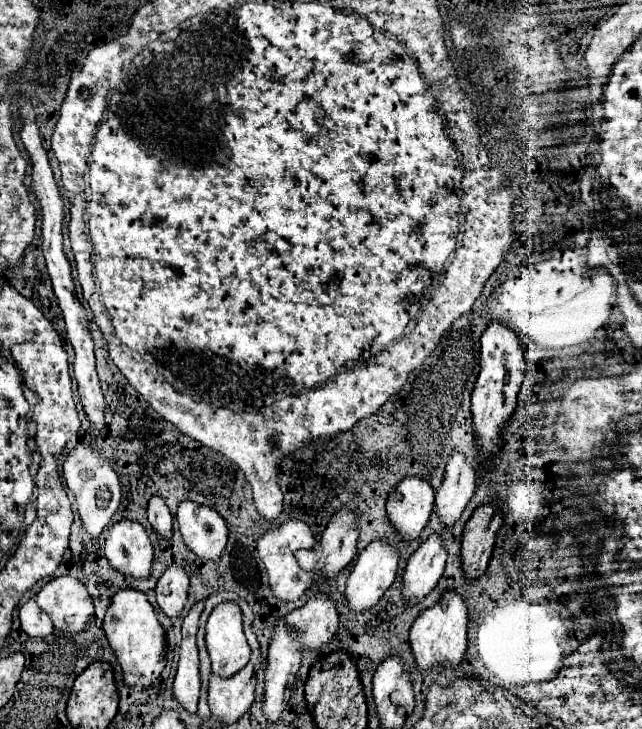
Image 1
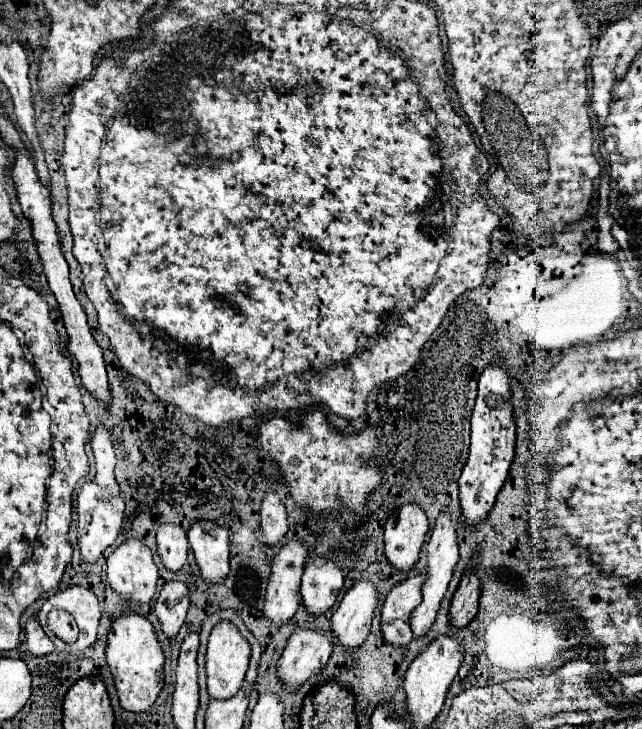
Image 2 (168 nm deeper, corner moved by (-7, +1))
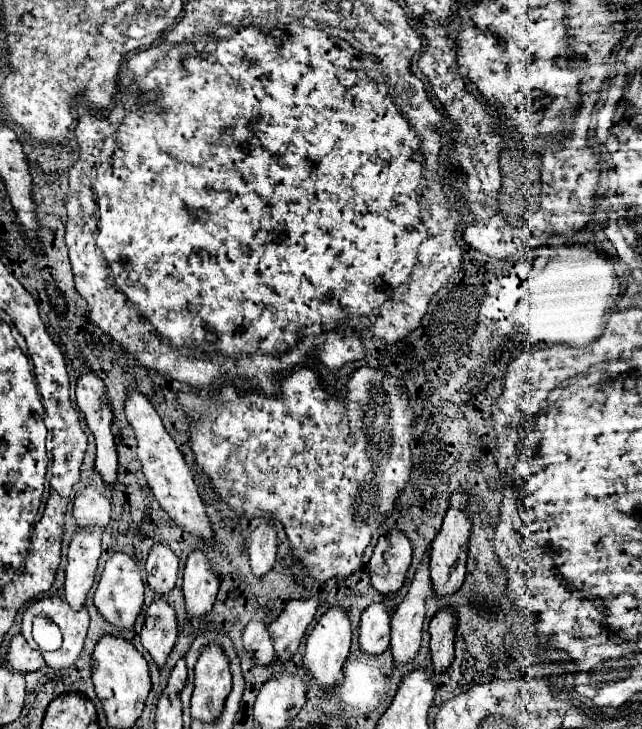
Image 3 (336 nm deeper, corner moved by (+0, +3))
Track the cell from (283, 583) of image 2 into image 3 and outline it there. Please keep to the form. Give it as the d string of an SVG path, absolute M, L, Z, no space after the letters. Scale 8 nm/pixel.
M250 621L244 629L244 647L250 651L258 663L268 665L274 659L274 647L272 647L272 635L268 635L268 623L262 621Z

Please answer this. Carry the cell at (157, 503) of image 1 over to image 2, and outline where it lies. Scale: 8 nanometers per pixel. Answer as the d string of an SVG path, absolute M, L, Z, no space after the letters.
M163 523L157 531L157 553L169 571L179 571L187 563L187 535L179 525Z

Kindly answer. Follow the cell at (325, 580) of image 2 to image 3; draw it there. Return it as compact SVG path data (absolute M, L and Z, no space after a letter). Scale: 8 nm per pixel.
M318 595L310 599L292 599L286 603L282 615L270 625L274 649L280 659L290 659L296 653L300 639L304 637L306 627L312 623L318 605Z

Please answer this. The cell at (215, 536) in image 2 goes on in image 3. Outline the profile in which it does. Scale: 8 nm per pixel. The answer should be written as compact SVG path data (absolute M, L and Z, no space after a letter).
M192 549L184 567L184 585L182 585L188 615L190 617L206 615L214 605L218 587L220 579L212 569L206 551Z

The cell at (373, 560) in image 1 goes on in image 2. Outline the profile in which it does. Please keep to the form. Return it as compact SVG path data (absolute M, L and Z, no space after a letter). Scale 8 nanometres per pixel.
M357 581L331 615L331 633L339 639L345 653L353 653L369 635L373 611L377 607L377 587Z

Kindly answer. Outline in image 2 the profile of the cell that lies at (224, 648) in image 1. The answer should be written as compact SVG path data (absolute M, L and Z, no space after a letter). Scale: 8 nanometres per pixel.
M219 623L209 637L207 645L207 655L205 655L205 669L207 669L207 693L211 699L229 699L233 697L243 681L245 681L245 671L249 665L249 643L241 637L241 633L231 625L231 623Z

